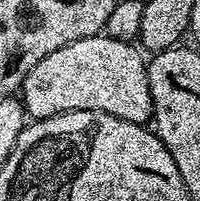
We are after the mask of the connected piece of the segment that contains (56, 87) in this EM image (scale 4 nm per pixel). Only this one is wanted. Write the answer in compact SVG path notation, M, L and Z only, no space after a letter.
M105 34L80 38L80 42L68 42L68 46L52 50L52 54L36 62L24 78L20 103L25 115L36 121L61 112L92 110L145 125L153 117L154 107L146 73L147 61L144 56L142 60L141 55L143 53L133 43L120 42Z

